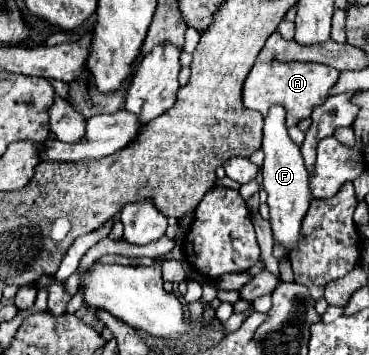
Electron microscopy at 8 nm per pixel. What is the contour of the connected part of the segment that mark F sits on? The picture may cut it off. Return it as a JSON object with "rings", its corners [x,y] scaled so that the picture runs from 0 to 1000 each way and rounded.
{"rings":[[[740,296],[724,318],[724,330],[718,330],[713,414],[707,414],[713,431],[718,431],[718,454],[713,454],[707,487],[713,487],[713,532],[729,549],[724,577],[734,589],[740,673],[756,679],[762,690],[772,690],[778,701],[794,701],[794,690],[810,679],[810,639],[816,639],[816,617],[827,611],[827,600],[837,589],[843,544],[837,544],[837,527],[832,527],[837,487],[827,476],[816,420],[805,408],[794,408],[794,397],[778,375],[772,324],[778,318],[762,296]]]}

